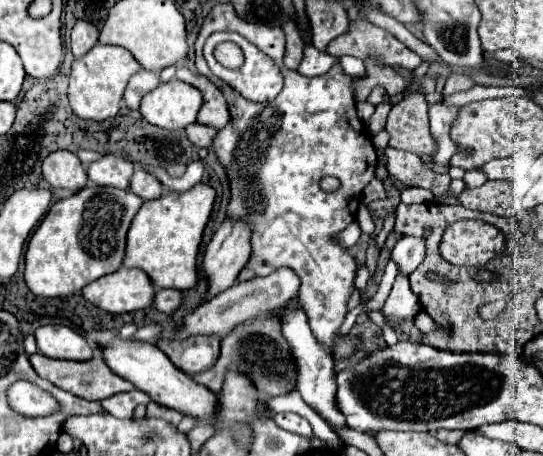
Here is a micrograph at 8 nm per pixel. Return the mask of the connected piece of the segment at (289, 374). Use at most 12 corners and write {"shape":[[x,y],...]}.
{"shape":[[274,315],[238,325],[218,361],[192,375],[216,393],[226,369],[270,397],[294,389],[290,347]]}

